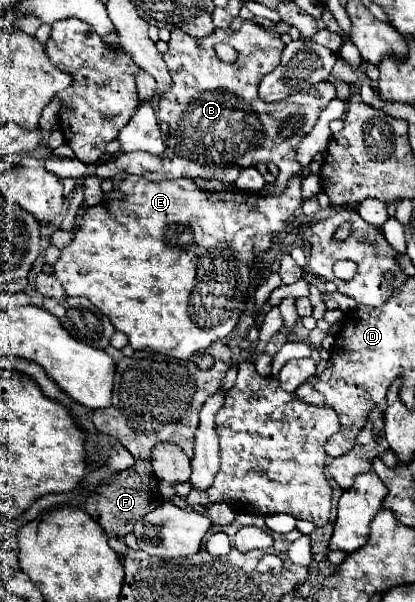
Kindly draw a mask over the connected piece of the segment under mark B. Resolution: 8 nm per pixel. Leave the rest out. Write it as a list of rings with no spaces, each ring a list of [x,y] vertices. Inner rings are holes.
[[[242,22],[242,28],[238,32],[232,32],[230,28],[216,28],[214,34],[196,40],[190,34],[182,30],[172,30],[168,40],[168,52],[164,54],[164,62],[168,64],[170,76],[172,76],[172,88],[158,100],[158,120],[168,122],[168,144],[164,158],[144,154],[144,152],[132,152],[132,154],[120,154],[116,158],[116,164],[126,170],[128,174],[144,174],[144,178],[152,182],[162,182],[168,178],[206,178],[206,180],[220,180],[234,184],[238,178],[238,170],[256,166],[258,162],[274,162],[280,168],[280,174],[276,178],[274,186],[266,186],[262,194],[274,194],[286,188],[286,182],[298,172],[296,162],[296,146],[300,140],[314,128],[316,120],[320,118],[320,112],[328,106],[328,102],[336,96],[336,88],[330,80],[324,80],[310,90],[304,90],[300,94],[292,94],[280,102],[262,102],[258,98],[258,84],[260,80],[270,74],[280,60],[280,54],[284,50],[284,44],[280,36],[274,30],[264,30],[252,22]],[[226,42],[234,46],[238,52],[238,60],[232,64],[220,62],[214,54],[214,44]]]

